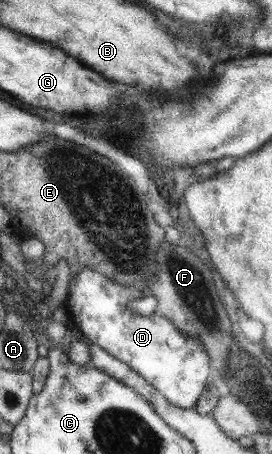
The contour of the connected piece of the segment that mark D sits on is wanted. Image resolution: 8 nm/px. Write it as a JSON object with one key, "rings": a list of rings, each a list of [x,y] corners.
{"rings":[[[82,269],[77,275],[71,275],[71,277],[67,297],[63,302],[68,323],[75,325],[89,342],[103,348],[111,354],[111,357],[118,359],[131,371],[141,376],[167,400],[167,403],[185,410],[194,409],[195,401],[204,391],[211,373],[208,355],[202,349],[198,339],[184,335],[175,325],[158,313],[142,316],[129,311],[127,304],[131,300],[137,300],[137,297],[140,296],[137,289],[127,289],[125,285],[117,285],[116,281],[111,281],[108,277],[92,269]]]}

